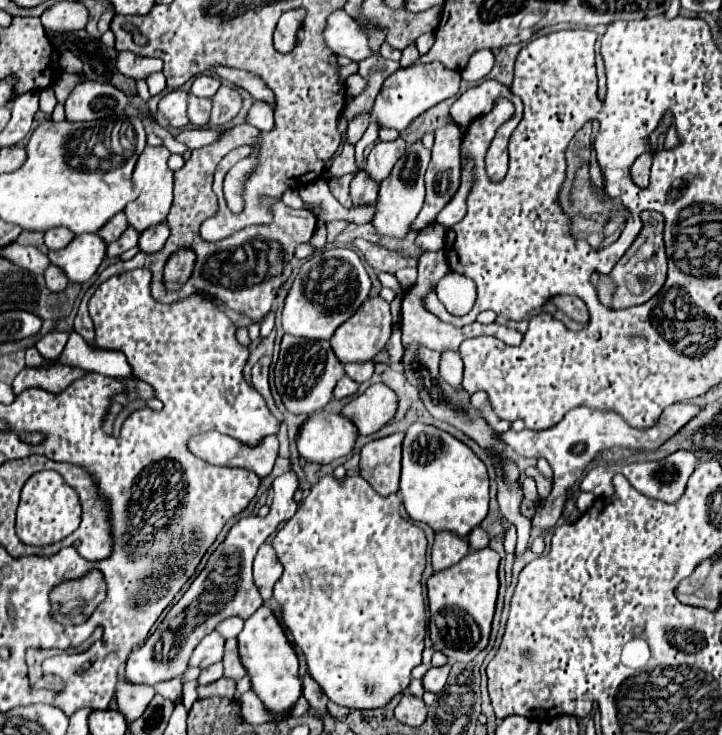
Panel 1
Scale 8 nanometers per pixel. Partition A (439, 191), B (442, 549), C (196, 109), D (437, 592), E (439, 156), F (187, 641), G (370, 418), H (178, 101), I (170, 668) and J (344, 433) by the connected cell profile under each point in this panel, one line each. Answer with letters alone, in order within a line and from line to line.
A E
B
C
D
F I
G
H
J

